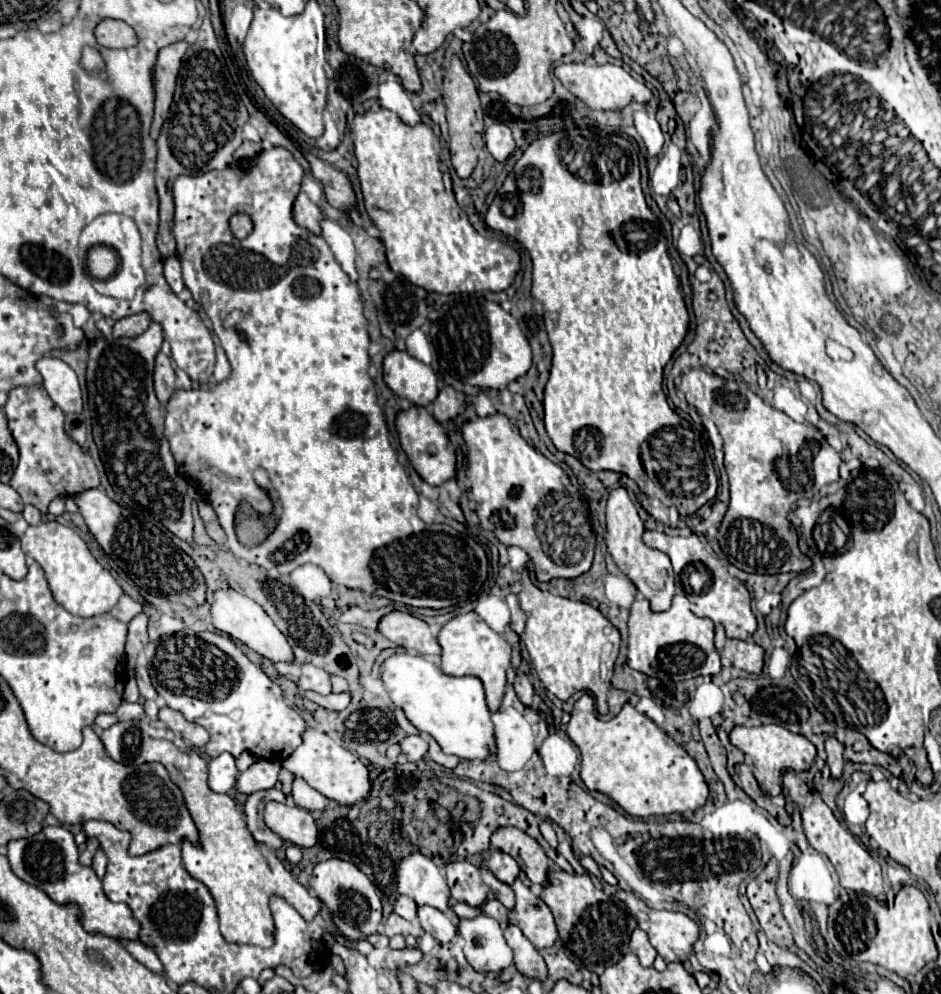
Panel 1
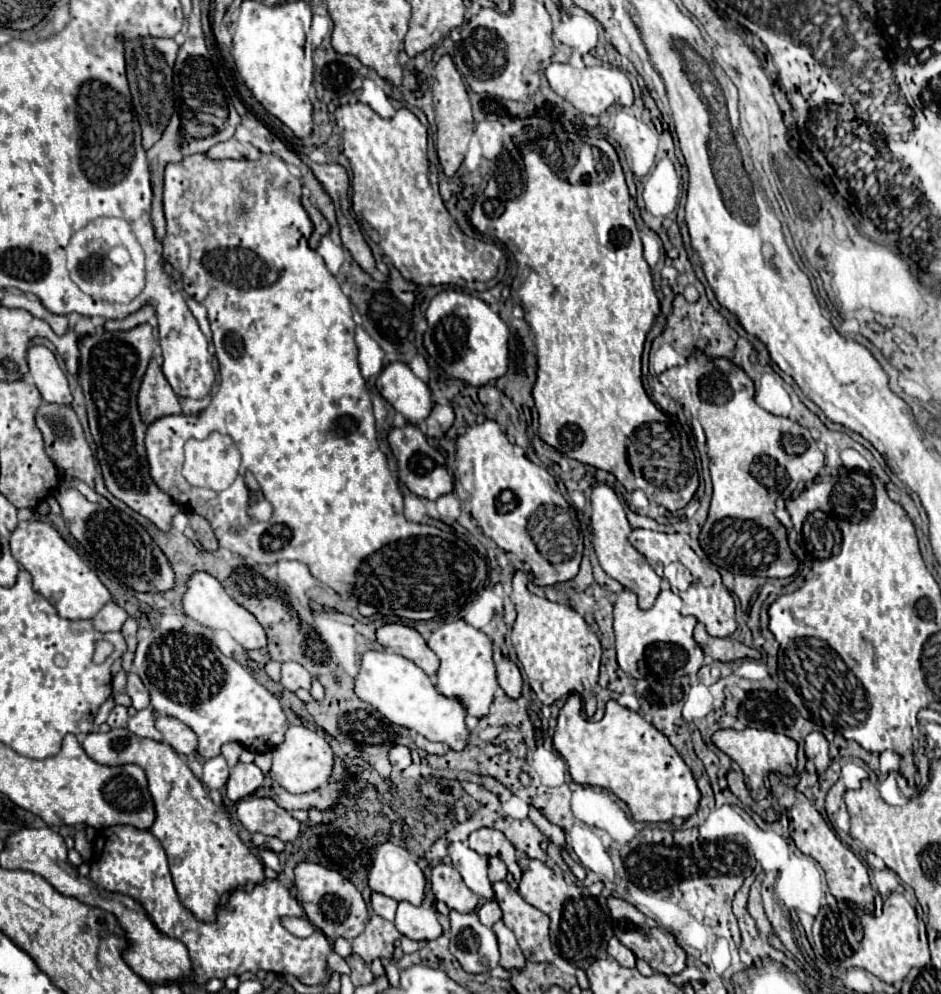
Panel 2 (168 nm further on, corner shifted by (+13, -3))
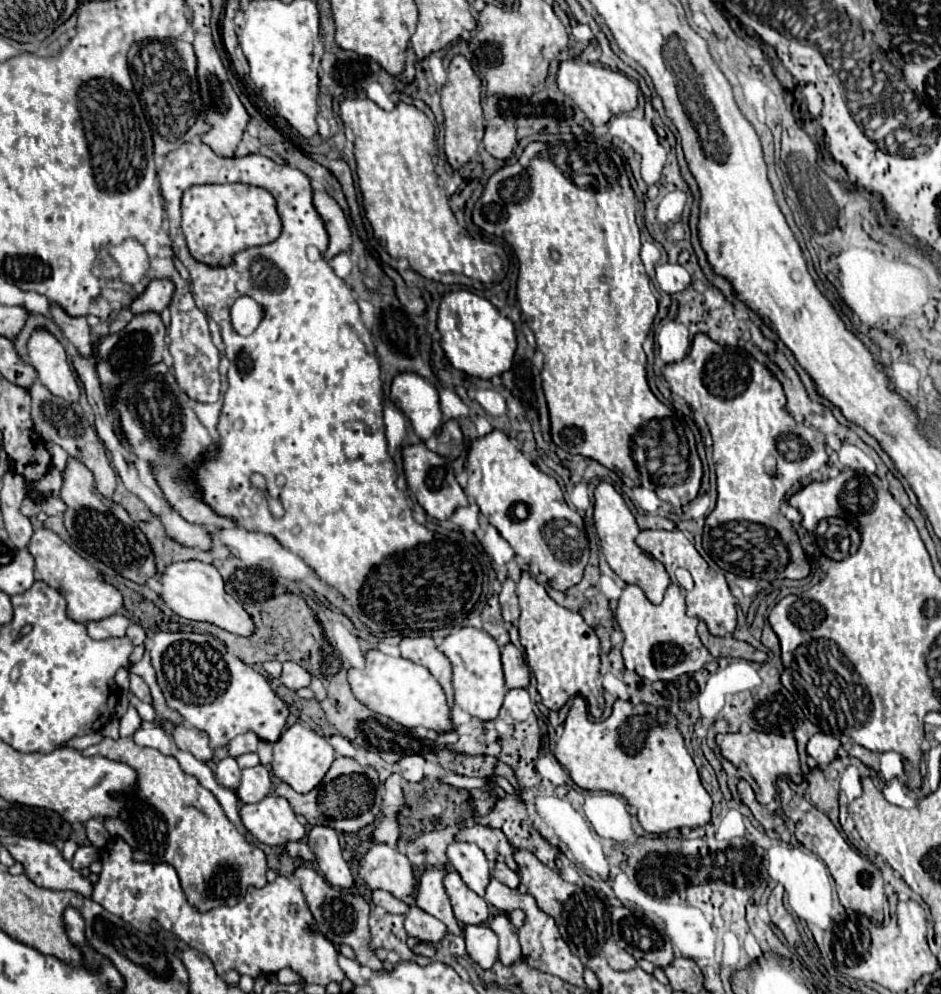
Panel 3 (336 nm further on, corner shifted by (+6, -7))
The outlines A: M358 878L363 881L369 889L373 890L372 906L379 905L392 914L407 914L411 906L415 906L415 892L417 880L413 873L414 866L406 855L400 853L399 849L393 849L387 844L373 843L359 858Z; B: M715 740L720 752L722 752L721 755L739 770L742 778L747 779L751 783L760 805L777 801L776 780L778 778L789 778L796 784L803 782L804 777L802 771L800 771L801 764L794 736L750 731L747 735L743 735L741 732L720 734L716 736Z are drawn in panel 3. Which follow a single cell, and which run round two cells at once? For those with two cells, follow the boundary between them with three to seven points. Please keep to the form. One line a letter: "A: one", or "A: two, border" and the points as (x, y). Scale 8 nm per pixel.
A: two, border (373, 890), (375, 888), (387, 890), (410, 906)
B: one

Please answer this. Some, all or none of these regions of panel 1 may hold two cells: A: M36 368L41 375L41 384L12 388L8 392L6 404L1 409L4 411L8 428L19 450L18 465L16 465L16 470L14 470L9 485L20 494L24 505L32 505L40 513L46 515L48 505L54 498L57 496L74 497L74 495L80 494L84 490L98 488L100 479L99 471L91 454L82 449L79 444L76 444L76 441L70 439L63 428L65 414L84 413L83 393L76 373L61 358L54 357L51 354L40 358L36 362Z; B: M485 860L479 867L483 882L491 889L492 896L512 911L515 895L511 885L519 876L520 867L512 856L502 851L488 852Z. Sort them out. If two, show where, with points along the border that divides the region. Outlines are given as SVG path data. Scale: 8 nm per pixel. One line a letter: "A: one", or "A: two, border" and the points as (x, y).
A: two, border (42, 382), (49, 398), (65, 413)
B: two, border (485, 861), (487, 867), (501, 881), (510, 885)

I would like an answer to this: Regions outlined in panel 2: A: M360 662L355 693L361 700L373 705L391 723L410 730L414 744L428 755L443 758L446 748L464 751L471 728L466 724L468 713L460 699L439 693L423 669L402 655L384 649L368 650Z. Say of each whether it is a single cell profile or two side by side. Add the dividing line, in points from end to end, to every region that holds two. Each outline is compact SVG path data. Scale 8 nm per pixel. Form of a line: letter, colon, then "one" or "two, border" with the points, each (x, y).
A: two, border (413, 733), (418, 733), (431, 741), (441, 742), (446, 747)

